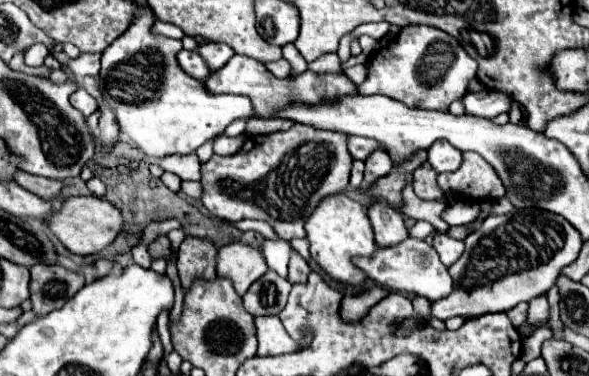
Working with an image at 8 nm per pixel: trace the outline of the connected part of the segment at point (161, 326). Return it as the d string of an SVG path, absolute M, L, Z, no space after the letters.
M162 311L157 319L157 329L160 335L160 340L162 341L162 345L164 347L164 355L162 356L162 358L164 358L166 355L168 355L168 353L173 351L170 331L168 327L169 314L170 311Z

